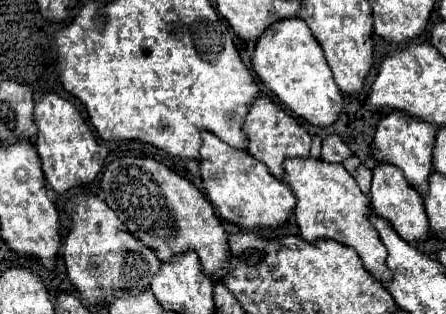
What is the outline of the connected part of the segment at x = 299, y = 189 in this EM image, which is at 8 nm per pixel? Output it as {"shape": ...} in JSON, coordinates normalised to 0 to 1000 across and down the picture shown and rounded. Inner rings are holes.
{"shape":[[[646,503],[637,516],[637,541],[641,541],[641,580],[655,599],[659,624],[668,631],[659,682],[673,720],[673,752],[686,771],[709,771],[717,758],[731,758],[785,783],[807,815],[816,854],[848,898],[879,892],[879,866],[870,866],[861,841],[865,790],[843,726],[825,701],[830,631],[807,611],[798,573],[776,548],[776,535],[767,522],[735,522],[726,510],[704,510],[704,503]]]}

